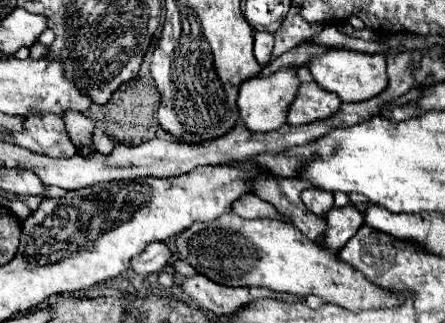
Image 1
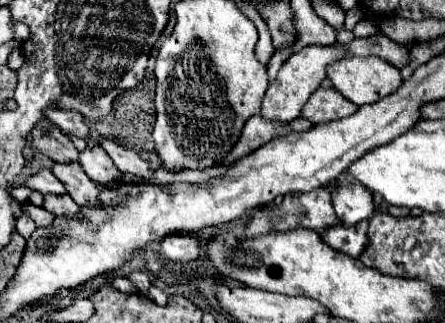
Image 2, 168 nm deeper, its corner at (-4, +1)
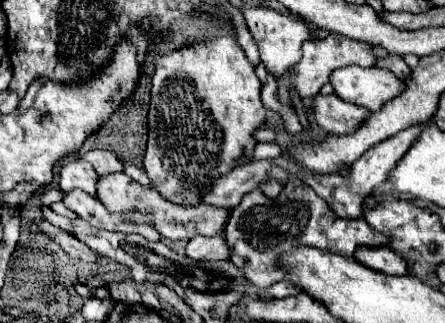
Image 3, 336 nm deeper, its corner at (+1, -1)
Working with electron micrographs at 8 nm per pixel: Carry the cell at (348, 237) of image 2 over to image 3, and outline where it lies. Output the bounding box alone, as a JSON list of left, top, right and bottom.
[354,246,408,274]

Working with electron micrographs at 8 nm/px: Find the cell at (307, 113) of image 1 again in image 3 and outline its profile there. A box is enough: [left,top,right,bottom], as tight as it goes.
[312,94,368,134]

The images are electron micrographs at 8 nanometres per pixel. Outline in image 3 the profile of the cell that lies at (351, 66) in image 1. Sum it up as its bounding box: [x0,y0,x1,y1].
[330,66,404,112]

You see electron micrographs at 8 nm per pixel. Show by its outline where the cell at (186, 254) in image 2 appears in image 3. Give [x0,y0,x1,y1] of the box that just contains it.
[184,236,228,260]

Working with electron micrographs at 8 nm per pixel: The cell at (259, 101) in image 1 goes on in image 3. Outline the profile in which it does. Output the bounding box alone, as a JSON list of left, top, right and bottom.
[278,32,376,106]

